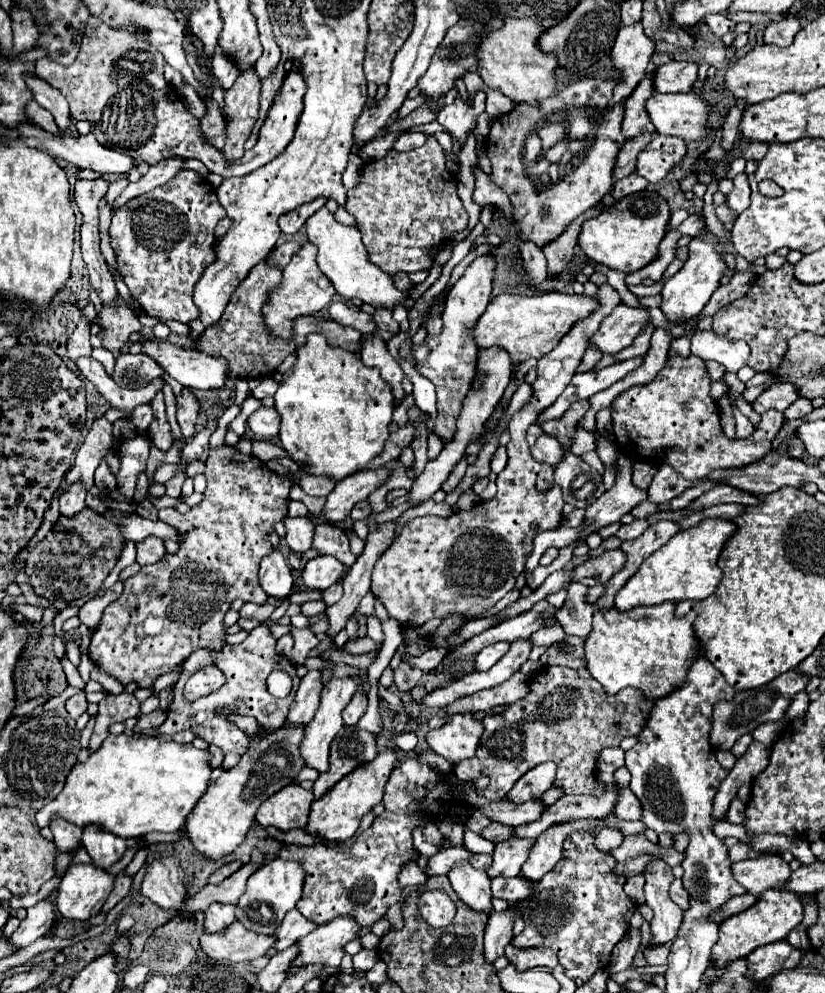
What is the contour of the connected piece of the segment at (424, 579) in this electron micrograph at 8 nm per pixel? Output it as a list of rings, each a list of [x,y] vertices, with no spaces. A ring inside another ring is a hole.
[[[608,283],[600,285],[596,297],[600,299],[600,311],[596,311],[596,315],[592,315],[592,319],[584,319],[584,323],[576,323],[576,327],[572,327],[572,331],[558,343],[558,347],[552,349],[548,355],[544,355],[538,361],[538,367],[536,367],[538,377],[532,383],[532,395],[530,395],[528,403],[520,411],[516,411],[508,423],[508,431],[512,437],[510,443],[506,445],[508,447],[508,465],[496,477],[496,485],[498,485],[496,497],[490,501],[480,501],[470,511],[454,513],[448,519],[442,519],[436,515],[412,519],[402,529],[400,537],[380,555],[378,563],[374,565],[370,591],[374,593],[374,597],[378,597],[384,603],[386,611],[394,619],[398,619],[402,627],[410,627],[410,629],[420,627],[422,623],[426,623],[434,617],[444,619],[450,613],[464,613],[466,617],[478,617],[480,613],[488,611],[510,589],[514,589],[516,577],[524,569],[524,563],[526,563],[528,555],[532,553],[534,537],[542,531],[550,531],[550,529],[560,527],[562,507],[564,507],[560,487],[552,487],[546,493],[540,493],[534,487],[536,479],[540,479],[540,477],[546,477],[548,481],[554,479],[554,465],[540,463],[532,457],[530,447],[526,443],[526,429],[532,423],[536,423],[536,417],[540,415],[540,411],[550,407],[556,401],[556,397],[564,391],[564,387],[570,383],[570,379],[572,379],[572,375],[574,375],[576,367],[580,365],[582,355],[586,351],[584,339],[588,339],[588,335],[592,335],[592,331],[596,331],[596,327],[600,327],[600,319],[604,319],[604,315],[608,315],[608,311],[612,311],[612,307],[616,307],[620,303],[618,293]]]

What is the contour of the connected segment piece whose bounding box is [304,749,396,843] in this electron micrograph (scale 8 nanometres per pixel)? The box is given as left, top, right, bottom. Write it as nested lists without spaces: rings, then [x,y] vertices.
[[[384,749],[374,761],[360,765],[358,769],[348,773],[344,779],[340,779],[324,797],[320,797],[312,803],[310,821],[304,827],[306,833],[316,835],[318,839],[324,839],[328,843],[332,843],[332,841],[342,843],[348,837],[352,837],[356,833],[356,829],[360,827],[362,815],[368,813],[376,803],[382,801],[388,775],[392,773],[394,765],[396,765],[396,751]]]

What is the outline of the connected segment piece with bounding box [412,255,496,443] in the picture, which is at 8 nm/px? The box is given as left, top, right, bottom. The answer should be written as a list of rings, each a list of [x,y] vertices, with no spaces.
[[[482,255],[478,257],[466,273],[458,279],[458,283],[450,289],[444,311],[442,311],[442,331],[436,337],[426,337],[424,345],[412,345],[412,357],[416,361],[416,369],[420,375],[426,375],[438,393],[436,403],[436,419],[432,433],[442,439],[442,443],[450,443],[456,433],[456,417],[462,407],[464,395],[470,391],[470,383],[476,375],[478,349],[472,339],[472,329],[476,327],[480,315],[486,311],[492,293],[492,277],[494,277],[494,257]]]

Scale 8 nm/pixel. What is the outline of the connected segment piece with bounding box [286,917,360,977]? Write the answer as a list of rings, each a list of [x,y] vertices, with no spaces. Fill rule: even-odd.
[[[340,917],[332,923],[316,927],[304,939],[296,941],[298,955],[288,967],[286,977],[308,965],[322,965],[326,973],[334,973],[340,967],[340,959],[344,957],[344,945],[356,939],[358,929],[360,927],[356,927],[356,921],[348,917]]]

